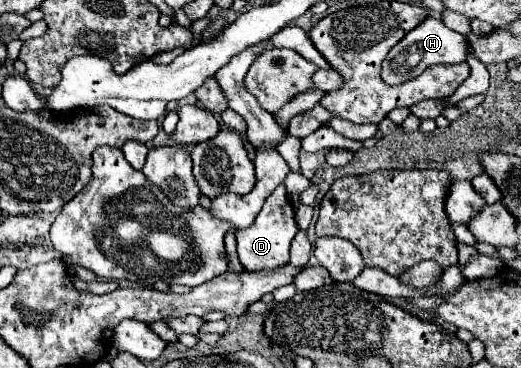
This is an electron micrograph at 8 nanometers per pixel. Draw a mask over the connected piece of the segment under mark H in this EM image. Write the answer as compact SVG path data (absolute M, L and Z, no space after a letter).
M426 18L420 26L410 30L404 40L400 40L382 62L382 80L390 86L404 84L416 76L420 76L432 64L458 64L466 60L466 38L454 30L450 30L442 20Z

